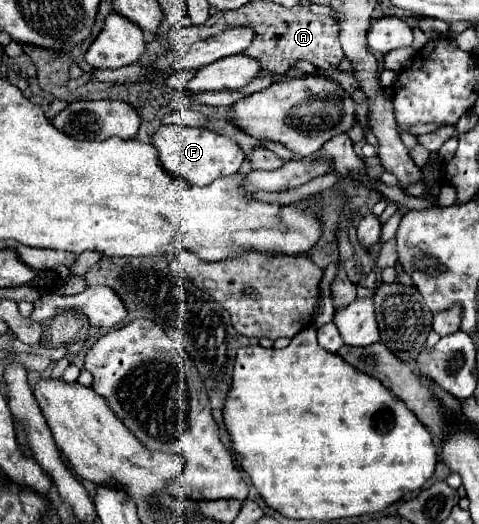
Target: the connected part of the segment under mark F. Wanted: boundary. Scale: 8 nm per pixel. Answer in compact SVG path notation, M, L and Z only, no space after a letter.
M160 126L152 134L152 146L158 150L160 166L170 176L182 178L196 186L206 186L206 184L212 184L216 178L236 174L246 158L246 154L236 142L212 130L202 130L192 126Z

